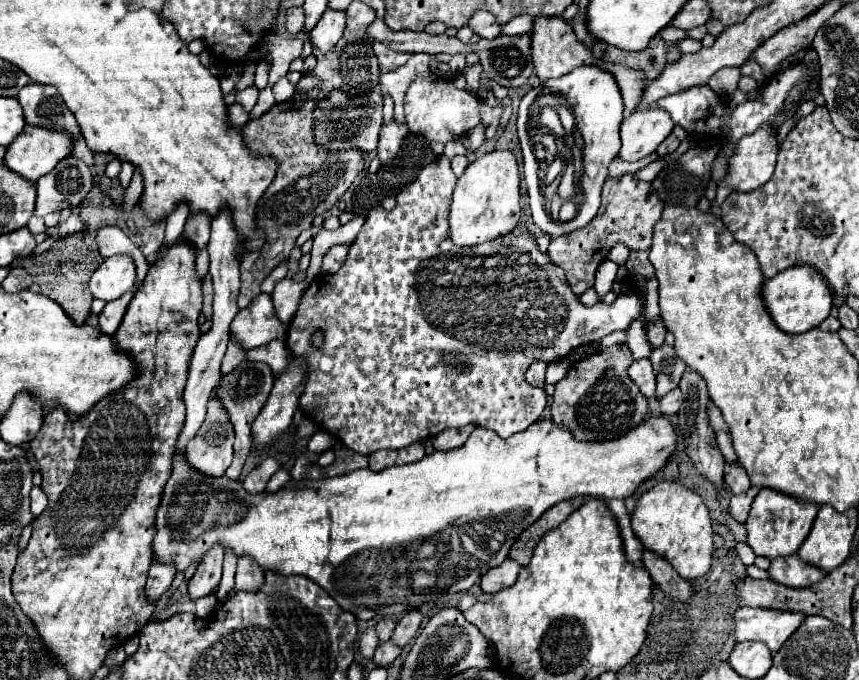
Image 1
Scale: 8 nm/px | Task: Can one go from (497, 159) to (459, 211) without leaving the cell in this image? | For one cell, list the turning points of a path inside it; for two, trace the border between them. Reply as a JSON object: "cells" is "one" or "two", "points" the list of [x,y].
{"cells":"one","points":[[483,186]]}

